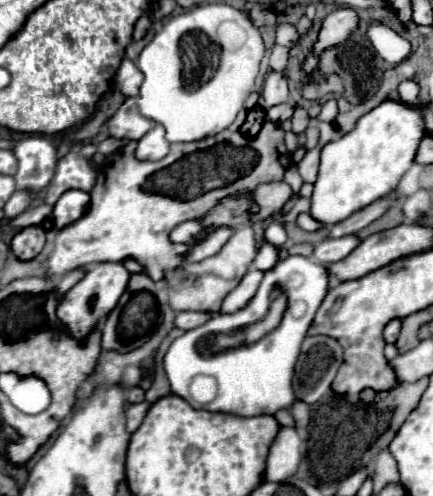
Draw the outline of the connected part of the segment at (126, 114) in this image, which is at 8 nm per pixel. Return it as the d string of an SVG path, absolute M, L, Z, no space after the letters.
M126 97L120 109L106 121L108 135L114 139L126 139L126 141L142 139L142 135L146 135L154 125L156 125L154 121L138 113L136 97Z

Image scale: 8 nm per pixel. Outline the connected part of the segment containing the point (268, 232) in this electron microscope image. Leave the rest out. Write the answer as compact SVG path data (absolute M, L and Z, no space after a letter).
M275 221L271 223L265 230L265 238L272 244L283 244L287 239L282 222Z

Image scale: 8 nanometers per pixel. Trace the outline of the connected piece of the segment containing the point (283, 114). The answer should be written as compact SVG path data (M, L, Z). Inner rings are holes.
M282 103L282 105L276 105L276 107L270 107L266 113L268 113L268 119L274 121L274 123L282 123L284 119L290 119L292 117L292 103Z

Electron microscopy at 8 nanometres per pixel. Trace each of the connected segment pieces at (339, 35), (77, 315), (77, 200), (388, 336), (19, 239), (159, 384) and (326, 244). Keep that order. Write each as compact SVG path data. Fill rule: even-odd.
M342 7L342 9L332 11L322 23L322 31L320 31L318 43L314 47L314 53L306 59L304 69L308 73L314 71L316 63L318 63L318 53L324 51L326 47L334 47L334 45L346 41L352 35L352 31L356 29L356 25L358 25L358 17L356 17L356 13L350 7Z
M94 263L88 267L82 281L78 281L60 301L56 315L60 323L66 327L68 335L78 339L78 343L84 343L86 337L96 331L104 321L106 315L116 307L122 291L126 289L126 283L130 279L130 273L124 269L122 263Z
M68 189L54 205L54 211L52 211L54 227L60 229L78 221L88 211L88 205L90 205L90 195L86 191Z
M392 319L392 321L384 327L384 339L386 339L386 343L396 343L398 331L400 331L400 319Z
M36 225L36 227L26 227L18 231L10 247L18 259L28 261L28 259L34 259L42 251L44 243L46 243L46 231L40 225Z
M156 357L156 369L154 369L154 379L152 379L152 387L146 391L146 401L148 403L154 403L158 401L160 397L166 397L170 393L170 385L168 385L168 379L162 371L162 365L160 365L160 357Z
M346 235L346 237L340 237L340 239L326 239L326 241L320 241L314 247L314 253L312 255L320 263L338 263L346 255L350 255L358 243L360 241L354 235Z

